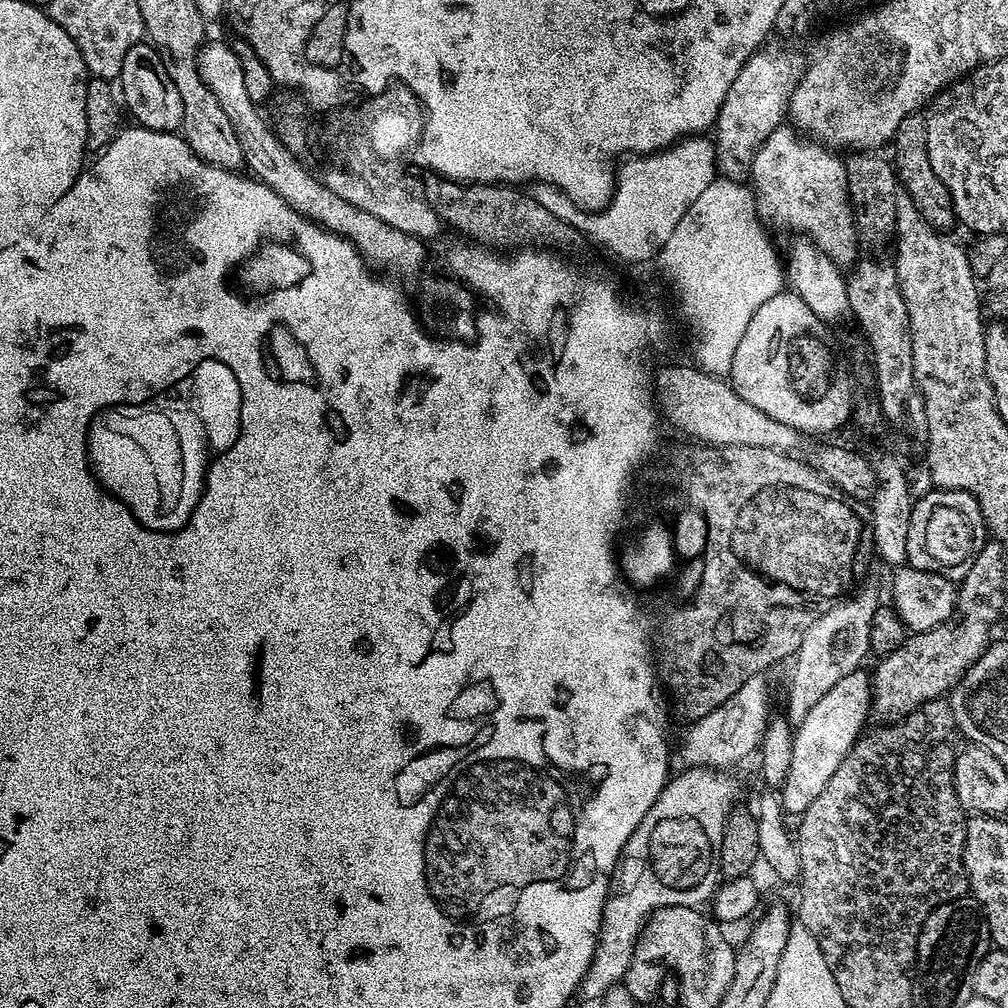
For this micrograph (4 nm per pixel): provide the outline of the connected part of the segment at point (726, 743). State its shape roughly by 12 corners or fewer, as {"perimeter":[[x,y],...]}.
{"perimeter":[[751,676],[691,725],[681,765],[729,769],[768,728],[768,684]]}

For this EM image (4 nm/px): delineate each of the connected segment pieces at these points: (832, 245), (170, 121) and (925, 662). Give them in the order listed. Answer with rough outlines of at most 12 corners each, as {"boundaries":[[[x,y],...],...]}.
{"boundaries":[[[795,127],[754,154],[756,213],[857,259],[848,169]],[[151,43],[130,46],[118,92],[139,127],[176,132],[182,98]],[[989,539],[958,607],[909,635],[870,676],[887,726],[941,699],[988,649],[1004,612],[1004,556]]]}

